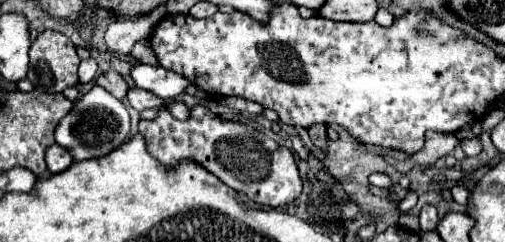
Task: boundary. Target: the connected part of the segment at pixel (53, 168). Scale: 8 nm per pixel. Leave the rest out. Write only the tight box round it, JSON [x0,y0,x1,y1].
[45,143,73,173]

